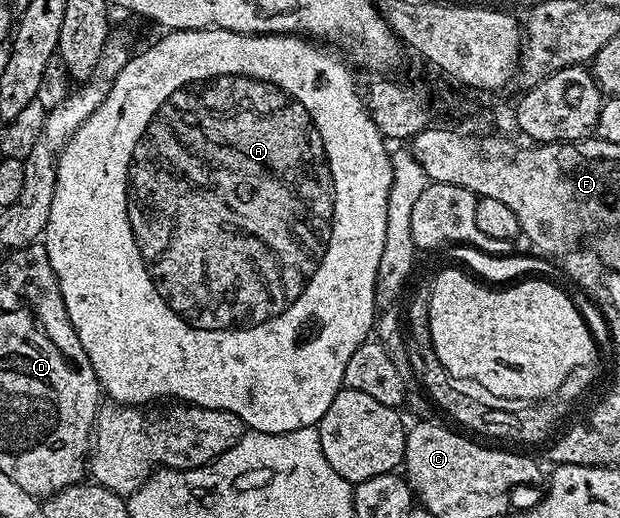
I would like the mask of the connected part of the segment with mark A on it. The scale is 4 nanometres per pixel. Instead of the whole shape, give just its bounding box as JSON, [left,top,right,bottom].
[44,28,392,434]

